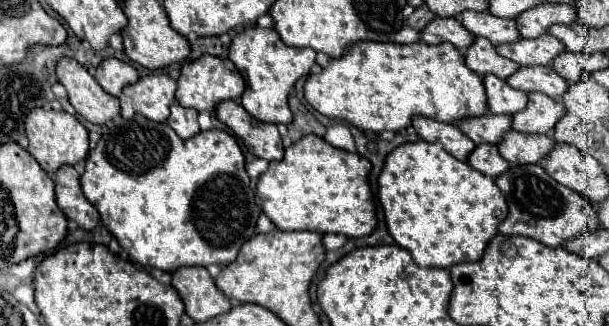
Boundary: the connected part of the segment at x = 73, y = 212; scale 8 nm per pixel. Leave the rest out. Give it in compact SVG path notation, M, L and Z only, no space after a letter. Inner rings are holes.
M63 166L55 174L55 198L63 214L77 222L83 230L93 230L99 224L99 212L85 200L85 194L81 192L79 174L73 166Z

